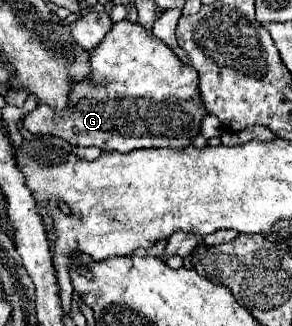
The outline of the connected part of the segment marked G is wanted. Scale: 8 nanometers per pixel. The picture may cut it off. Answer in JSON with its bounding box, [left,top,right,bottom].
[23,20,205,152]

